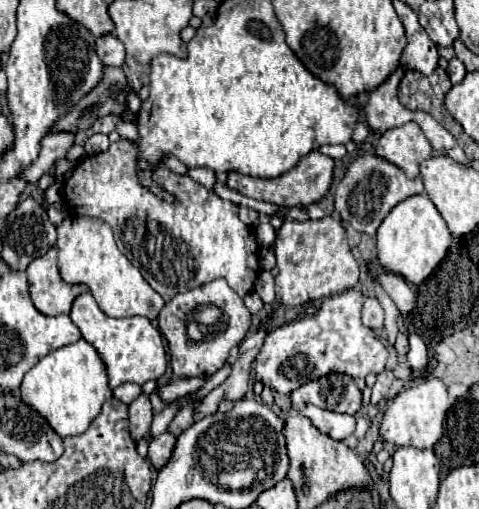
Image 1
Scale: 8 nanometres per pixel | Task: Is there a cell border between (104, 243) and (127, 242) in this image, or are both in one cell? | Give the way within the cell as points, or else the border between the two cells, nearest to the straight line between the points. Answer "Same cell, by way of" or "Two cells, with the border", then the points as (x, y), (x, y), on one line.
Two cells, with the border (71, 213), (78, 218), (99, 218), (108, 223), (111, 226), (119, 251), (141, 272), (145, 281), (166, 302)

